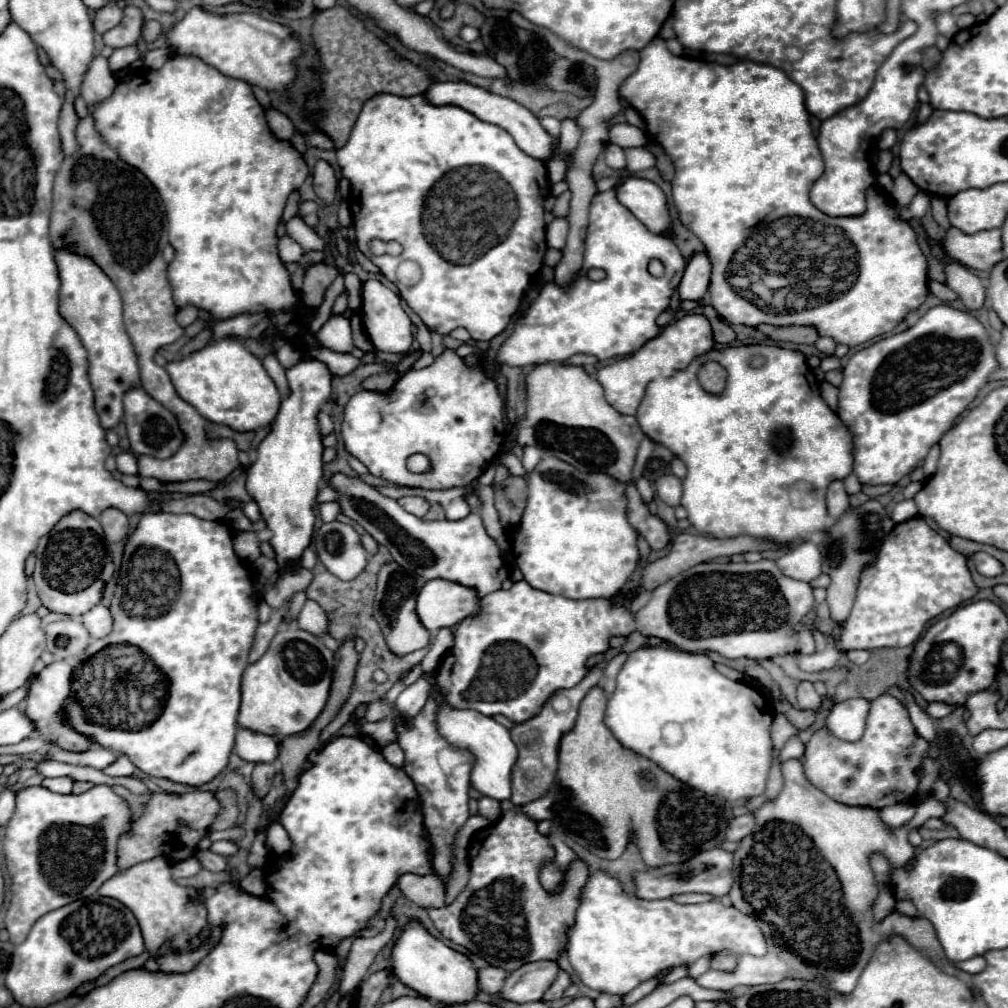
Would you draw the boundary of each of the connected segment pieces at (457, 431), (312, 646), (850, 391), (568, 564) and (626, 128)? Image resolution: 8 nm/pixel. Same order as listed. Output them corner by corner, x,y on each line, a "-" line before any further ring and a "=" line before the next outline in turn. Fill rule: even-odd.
445,350
435,358
431,366
423,370
411,368
393,384
389,392
361,390
351,396
345,406
341,436
347,452
361,460
377,478
383,478
397,486
451,490
477,480
483,470
497,458
507,440
507,422
497,382
487,376
485,368
481,364
469,366
455,350
-
411,454
425,454
431,462
431,468
421,474
409,472
405,464
=
299,628
281,630
271,640
269,650
243,672
237,724
241,728
277,738
291,736
293,732
303,732
325,708
331,680
333,652
321,642
321,638
311,636
=
941,304
941,306
935,306
931,308
915,326
911,326
909,330
905,332
899,332
899,334
893,334
893,336
887,336
859,352
855,352
847,366
843,368
843,384
839,386
839,418
843,420
843,426
849,430
851,438
853,438
853,474
859,478
861,484
897,484
903,476
907,476
925,456
927,452
931,450
931,446
935,446
945,432
949,432
955,424
955,420
963,414
963,410
973,402
973,398
977,396
977,392
987,384
989,376
999,368
999,362
995,358
995,346
987,334
987,330
983,328
983,324
969,312
963,312
963,310
955,310
947,304
=
557,458
543,460
527,476
527,486
527,508
519,526
511,532
513,552
517,556
517,566
523,572
525,582
529,582
537,590
573,600
611,598
621,592
639,562
637,532
631,528
625,516
625,486
611,480
607,474
583,474
-
543,488
567,488
567,504
563,504
563,508
555,508
555,504
551,504
551,500
543,496
=
613,124
609,128
609,142
619,144
621,148
633,148
633,146
645,146
647,144
645,130
631,126
631,124

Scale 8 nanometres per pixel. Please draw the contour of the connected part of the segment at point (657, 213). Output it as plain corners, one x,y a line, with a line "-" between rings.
629,176
623,182
615,184
615,194
617,200
651,232
663,234
669,230
671,220
667,212
667,198
655,182

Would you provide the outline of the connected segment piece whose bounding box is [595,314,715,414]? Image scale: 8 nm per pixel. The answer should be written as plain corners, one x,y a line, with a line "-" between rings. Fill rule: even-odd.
687,314
673,324
667,324
659,336
651,338
643,348
635,350
629,356
617,358
615,362
597,370
595,378
605,390
605,400
621,414
635,414
637,406
647,390
647,384
657,376
673,376
679,370
685,370
697,356
713,350
713,330
711,322
703,314

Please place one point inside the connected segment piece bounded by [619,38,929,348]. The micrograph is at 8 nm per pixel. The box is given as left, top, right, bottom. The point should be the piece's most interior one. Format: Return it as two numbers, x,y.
739,136

